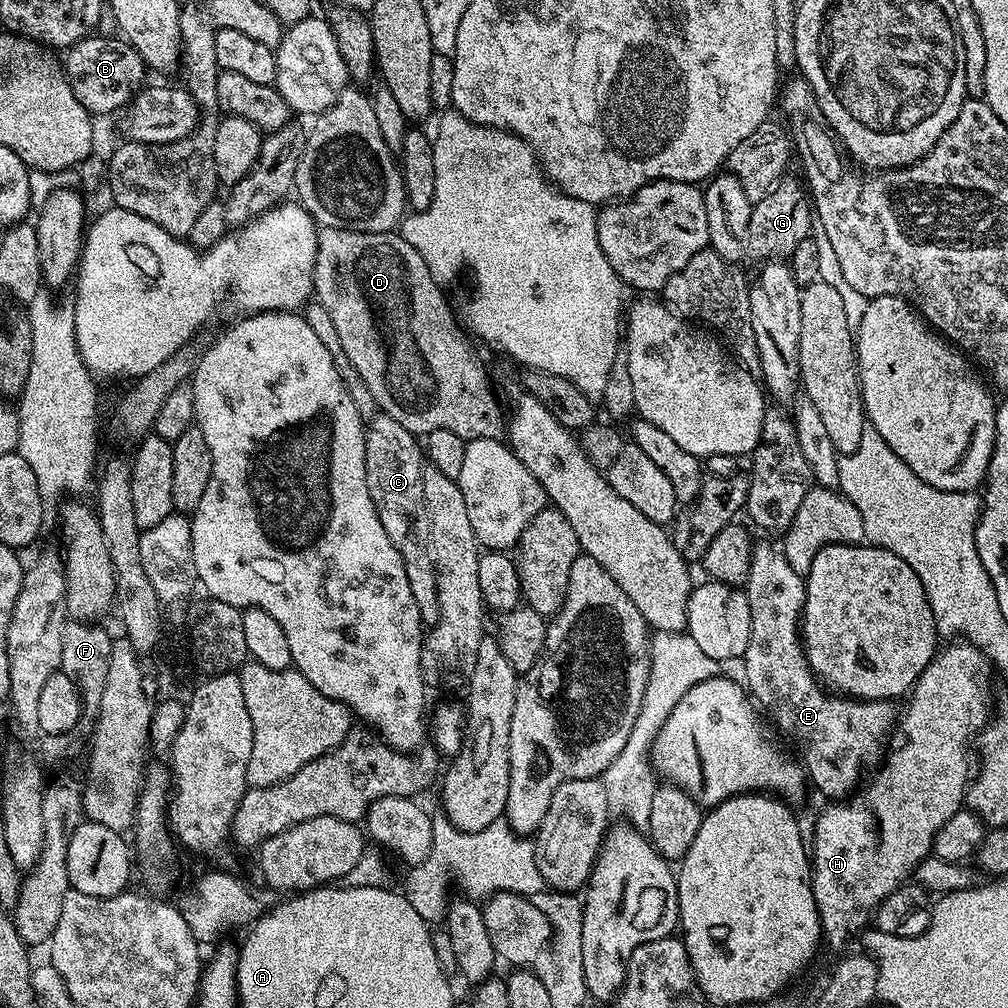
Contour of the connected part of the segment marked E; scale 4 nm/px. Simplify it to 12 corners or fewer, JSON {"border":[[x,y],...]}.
{"border":[[753,547],[742,680],[844,798],[898,724],[891,700],[829,694],[802,643],[804,582]]}

